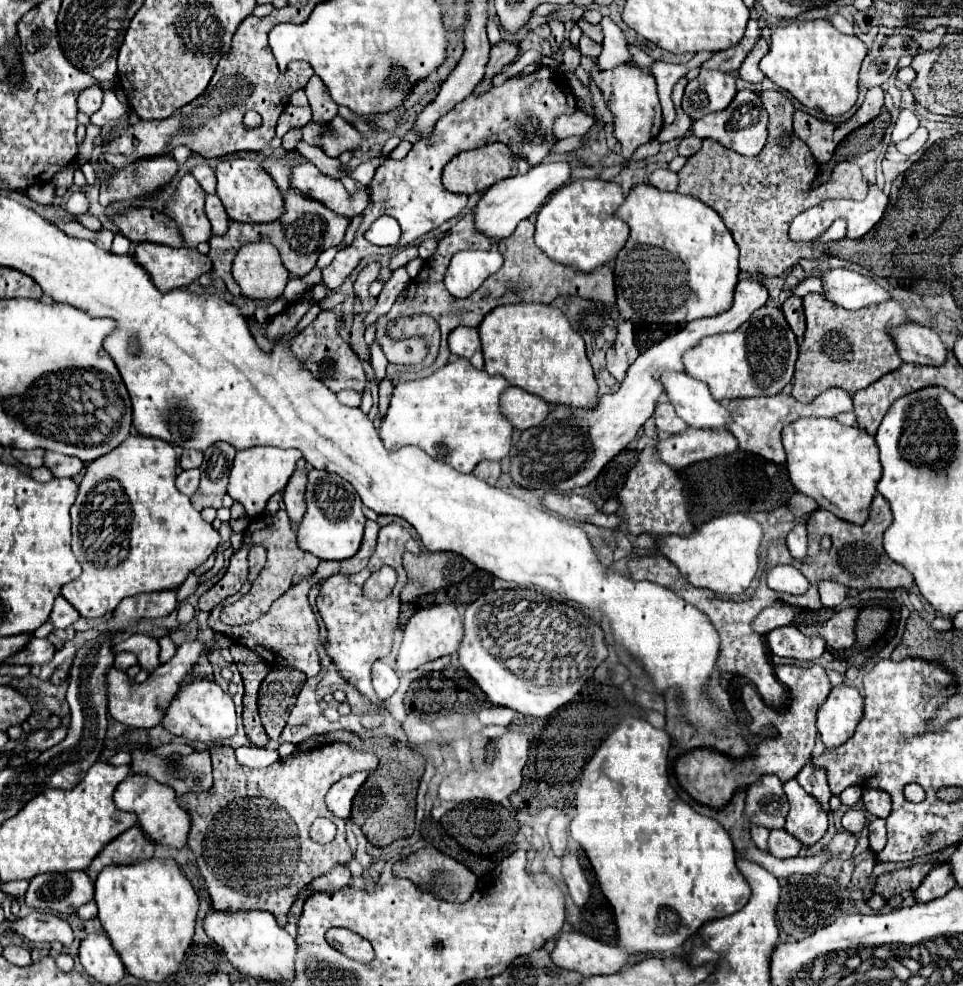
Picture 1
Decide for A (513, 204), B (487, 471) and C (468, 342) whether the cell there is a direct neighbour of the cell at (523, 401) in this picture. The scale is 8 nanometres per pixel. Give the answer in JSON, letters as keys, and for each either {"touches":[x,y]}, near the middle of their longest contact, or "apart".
{"A":"apart","B":"apart","C":"apart"}

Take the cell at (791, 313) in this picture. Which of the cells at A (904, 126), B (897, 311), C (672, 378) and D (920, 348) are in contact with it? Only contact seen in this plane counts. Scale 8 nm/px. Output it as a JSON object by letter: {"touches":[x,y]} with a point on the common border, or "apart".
{"A":"apart","B":{"touches":[802,307]},"C":"apart","D":"apart"}

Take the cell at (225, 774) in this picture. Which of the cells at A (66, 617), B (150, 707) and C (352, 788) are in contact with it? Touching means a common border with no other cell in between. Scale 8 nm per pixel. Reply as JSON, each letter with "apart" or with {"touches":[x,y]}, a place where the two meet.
{"A":"apart","B":"apart","C":{"touches":[331,787]}}

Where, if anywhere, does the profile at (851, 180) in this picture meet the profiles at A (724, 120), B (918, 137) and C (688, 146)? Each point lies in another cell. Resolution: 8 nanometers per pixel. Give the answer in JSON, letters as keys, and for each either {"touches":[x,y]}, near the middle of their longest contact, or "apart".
{"A":{"touches":[738,152]},"B":"apart","C":{"touches":[697,151]}}

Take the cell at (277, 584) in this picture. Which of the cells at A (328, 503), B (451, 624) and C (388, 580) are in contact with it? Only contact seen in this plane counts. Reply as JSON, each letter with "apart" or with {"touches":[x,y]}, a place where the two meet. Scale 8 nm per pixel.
{"A":{"touches":[304,550]},"B":"apart","C":"apart"}

